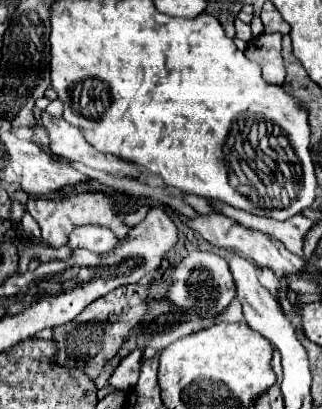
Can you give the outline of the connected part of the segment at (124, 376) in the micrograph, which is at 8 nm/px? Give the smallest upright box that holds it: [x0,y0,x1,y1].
[110,349,142,391]

